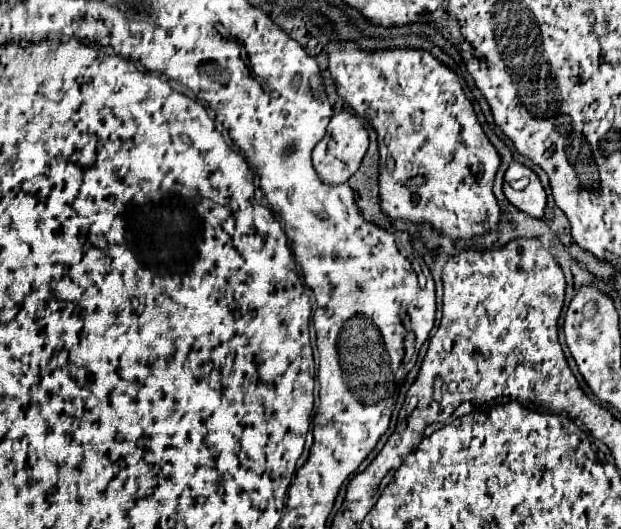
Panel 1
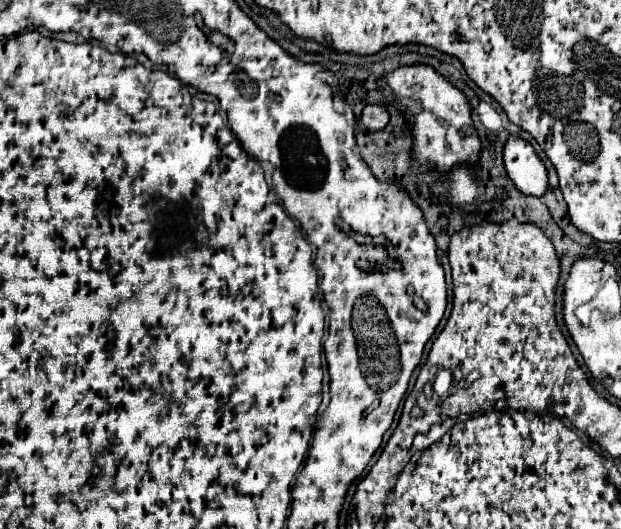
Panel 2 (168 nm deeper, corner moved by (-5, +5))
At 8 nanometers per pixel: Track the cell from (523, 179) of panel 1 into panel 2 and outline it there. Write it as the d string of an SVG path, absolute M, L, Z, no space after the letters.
M508 138L504 144L504 166L522 194L544 196L548 188L546 166L524 138Z

